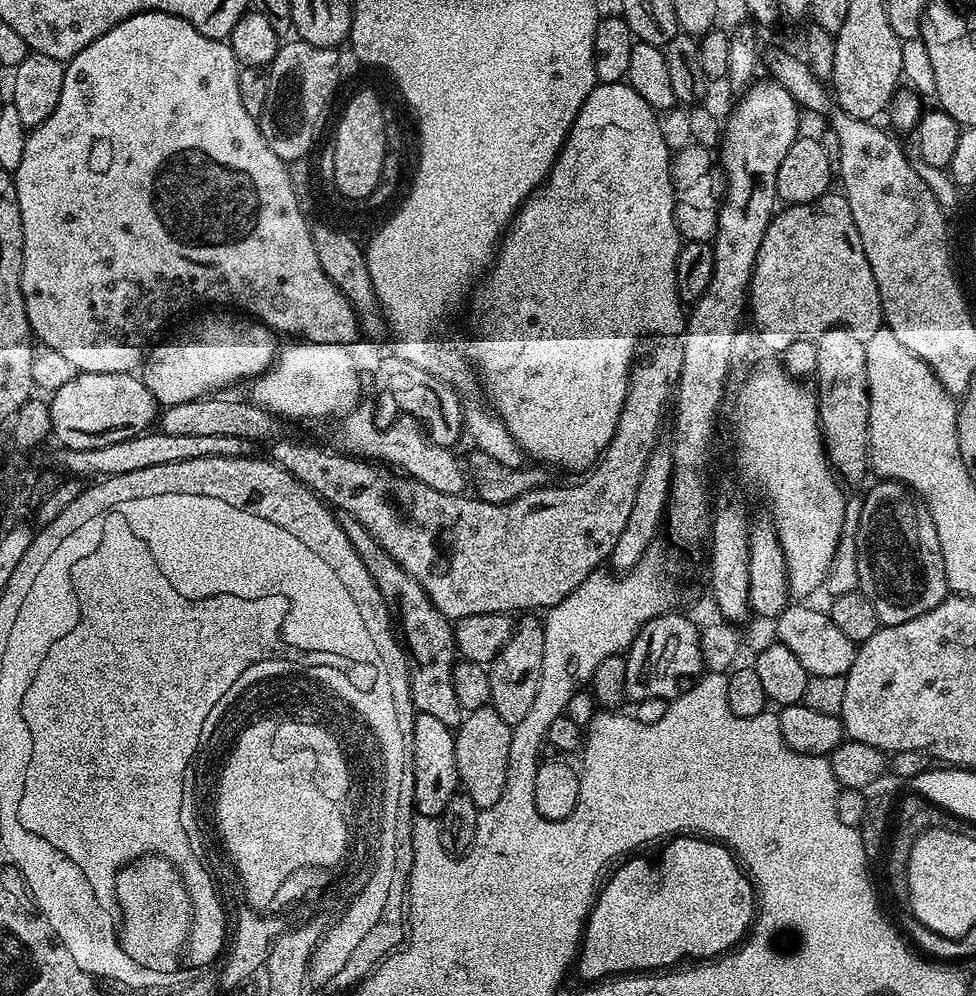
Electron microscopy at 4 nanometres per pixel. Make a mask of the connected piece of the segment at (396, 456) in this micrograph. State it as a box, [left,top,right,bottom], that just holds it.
[336,402,470,496]

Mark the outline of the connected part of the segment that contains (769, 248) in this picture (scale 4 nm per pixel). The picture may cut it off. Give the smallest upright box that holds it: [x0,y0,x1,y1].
[750,190,884,354]

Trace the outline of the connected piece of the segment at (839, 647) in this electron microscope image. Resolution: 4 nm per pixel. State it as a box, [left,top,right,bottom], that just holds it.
[774,602,857,676]

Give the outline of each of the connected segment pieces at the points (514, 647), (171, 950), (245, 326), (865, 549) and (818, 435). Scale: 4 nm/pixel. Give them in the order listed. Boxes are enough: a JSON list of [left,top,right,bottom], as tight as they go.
[[487,614,544,726],[120,859,193,968],[142,314,278,406],[857,479,949,625],[732,363,846,598]]

